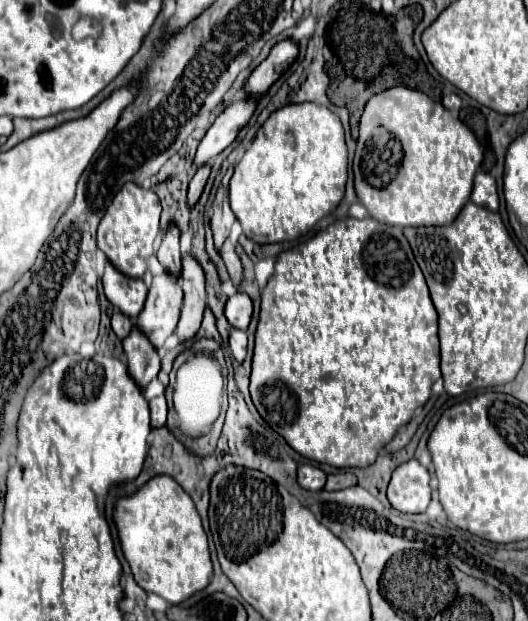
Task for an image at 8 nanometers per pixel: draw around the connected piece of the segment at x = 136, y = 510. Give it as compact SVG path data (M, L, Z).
M154 477L132 497L120 499L114 507L114 521L124 557L146 593L156 593L170 605L178 605L208 587L214 573L208 537L194 501L172 477Z

